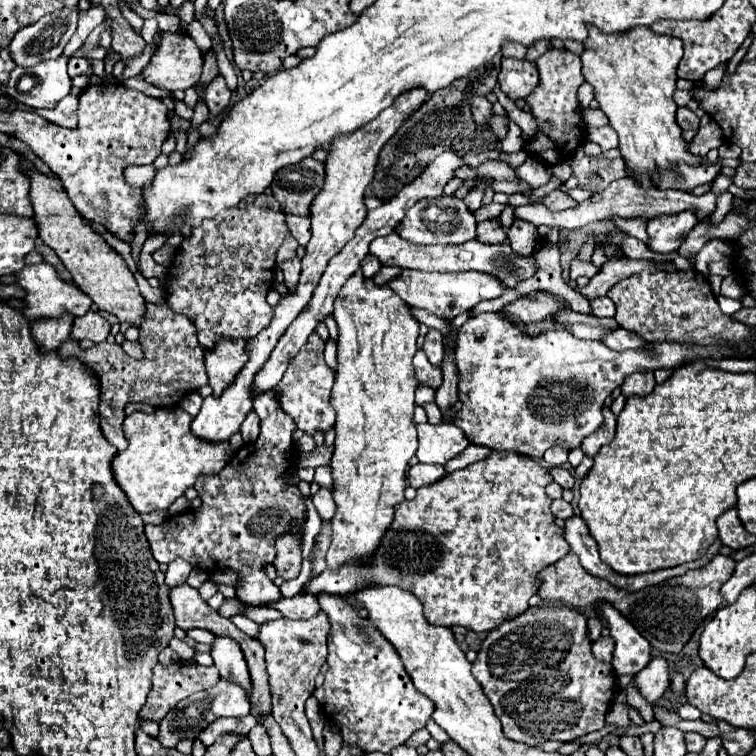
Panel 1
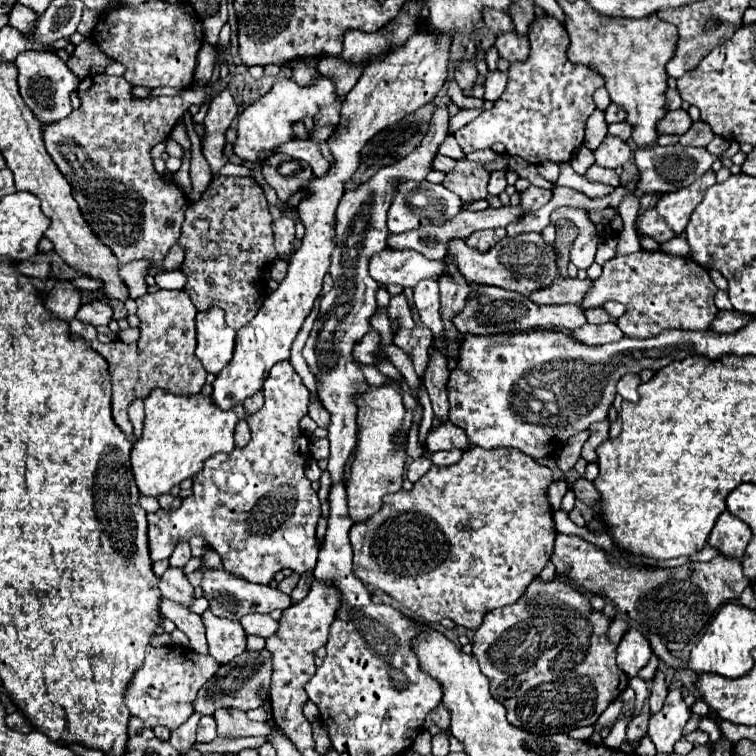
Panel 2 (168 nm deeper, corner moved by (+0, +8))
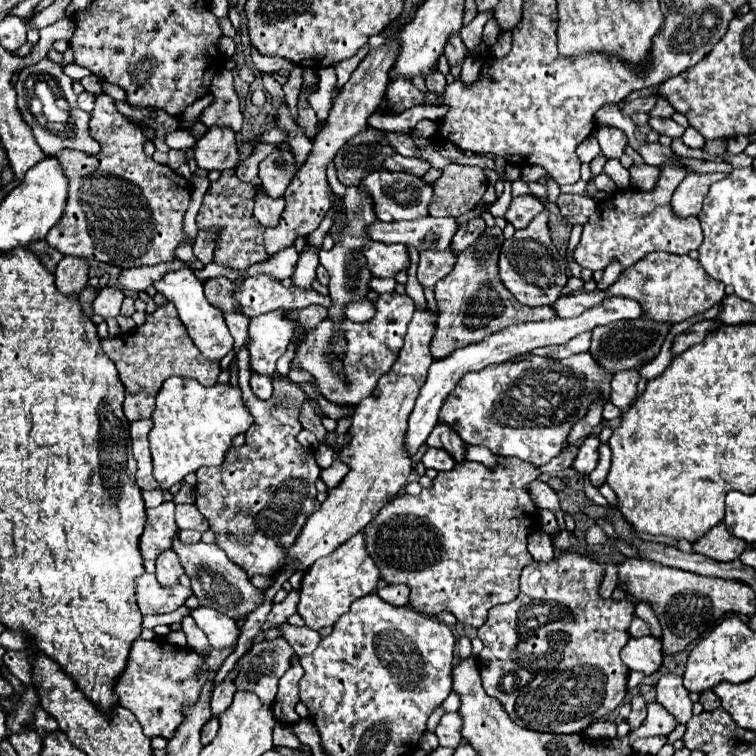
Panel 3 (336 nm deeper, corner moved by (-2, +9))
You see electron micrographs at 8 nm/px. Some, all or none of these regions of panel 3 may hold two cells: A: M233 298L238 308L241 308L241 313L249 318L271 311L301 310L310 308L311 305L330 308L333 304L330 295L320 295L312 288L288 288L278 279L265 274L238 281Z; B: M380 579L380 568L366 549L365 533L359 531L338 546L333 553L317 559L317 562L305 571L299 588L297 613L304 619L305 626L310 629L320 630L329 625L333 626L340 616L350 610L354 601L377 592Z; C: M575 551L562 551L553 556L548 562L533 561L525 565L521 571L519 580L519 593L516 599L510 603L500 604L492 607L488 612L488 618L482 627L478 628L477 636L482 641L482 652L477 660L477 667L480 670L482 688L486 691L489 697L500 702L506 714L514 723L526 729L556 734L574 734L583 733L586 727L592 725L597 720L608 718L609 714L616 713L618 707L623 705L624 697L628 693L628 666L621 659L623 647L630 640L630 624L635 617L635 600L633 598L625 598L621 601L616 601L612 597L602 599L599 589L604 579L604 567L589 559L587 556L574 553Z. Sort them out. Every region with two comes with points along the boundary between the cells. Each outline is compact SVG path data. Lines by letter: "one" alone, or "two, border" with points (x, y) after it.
A: one
B: one
C: one

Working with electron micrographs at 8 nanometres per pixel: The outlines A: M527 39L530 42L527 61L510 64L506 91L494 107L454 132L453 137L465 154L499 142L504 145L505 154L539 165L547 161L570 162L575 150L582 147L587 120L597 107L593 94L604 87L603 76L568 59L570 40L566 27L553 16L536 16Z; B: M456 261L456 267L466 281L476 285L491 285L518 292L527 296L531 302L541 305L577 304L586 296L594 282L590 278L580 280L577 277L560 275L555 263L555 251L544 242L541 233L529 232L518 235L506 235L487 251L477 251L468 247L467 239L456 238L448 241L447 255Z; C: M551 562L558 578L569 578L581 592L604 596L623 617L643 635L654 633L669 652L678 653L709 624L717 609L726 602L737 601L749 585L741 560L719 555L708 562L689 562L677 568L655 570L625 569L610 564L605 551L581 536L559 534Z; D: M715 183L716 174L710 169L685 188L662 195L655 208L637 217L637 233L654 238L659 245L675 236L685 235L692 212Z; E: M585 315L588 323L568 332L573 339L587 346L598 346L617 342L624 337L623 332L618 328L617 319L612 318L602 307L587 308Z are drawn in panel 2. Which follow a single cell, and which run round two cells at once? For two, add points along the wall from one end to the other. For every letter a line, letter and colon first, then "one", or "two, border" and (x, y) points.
A: one
B: two, border (559, 275), (547, 286), (532, 290), (526, 295)
C: one
D: two, border (655, 208), (657, 214), (675, 235)
E: two, border (588, 323), (601, 323), (608, 320), (616, 323)

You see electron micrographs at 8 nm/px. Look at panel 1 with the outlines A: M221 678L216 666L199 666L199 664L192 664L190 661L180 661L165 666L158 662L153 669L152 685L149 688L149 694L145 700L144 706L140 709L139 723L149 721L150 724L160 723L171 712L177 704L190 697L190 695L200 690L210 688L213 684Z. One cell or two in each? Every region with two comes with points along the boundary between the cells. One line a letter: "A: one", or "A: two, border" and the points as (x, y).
A: one

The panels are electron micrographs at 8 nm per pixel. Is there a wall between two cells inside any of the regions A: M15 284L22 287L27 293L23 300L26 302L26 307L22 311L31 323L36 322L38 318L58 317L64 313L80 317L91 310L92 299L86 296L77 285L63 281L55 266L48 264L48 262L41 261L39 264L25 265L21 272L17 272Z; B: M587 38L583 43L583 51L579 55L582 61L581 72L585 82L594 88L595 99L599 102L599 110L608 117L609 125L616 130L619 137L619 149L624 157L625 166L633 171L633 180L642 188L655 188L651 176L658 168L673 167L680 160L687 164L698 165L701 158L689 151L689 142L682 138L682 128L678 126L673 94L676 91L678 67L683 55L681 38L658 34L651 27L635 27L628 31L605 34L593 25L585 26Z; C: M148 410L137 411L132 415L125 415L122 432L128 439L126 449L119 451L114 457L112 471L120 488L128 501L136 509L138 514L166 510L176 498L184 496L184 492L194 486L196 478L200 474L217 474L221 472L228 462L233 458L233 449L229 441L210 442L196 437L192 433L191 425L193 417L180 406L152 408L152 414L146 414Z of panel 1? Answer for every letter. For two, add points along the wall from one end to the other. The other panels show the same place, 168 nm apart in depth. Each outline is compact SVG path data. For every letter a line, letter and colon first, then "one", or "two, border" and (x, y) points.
A: one
B: one
C: one

